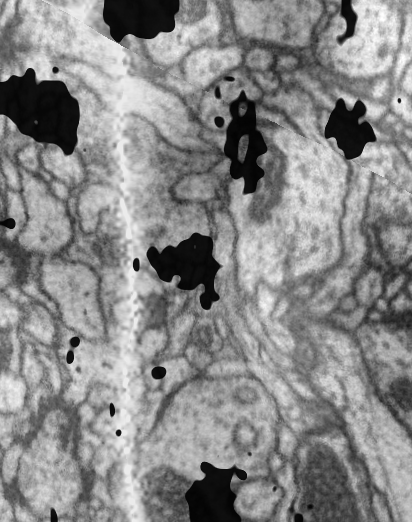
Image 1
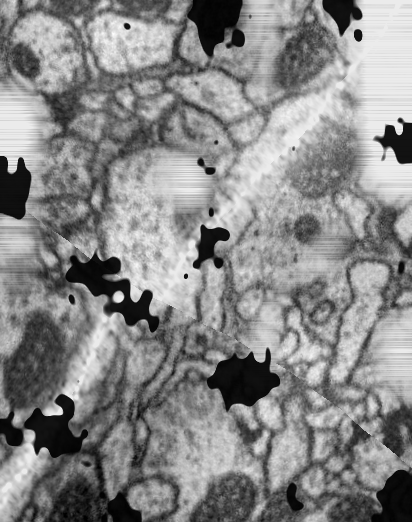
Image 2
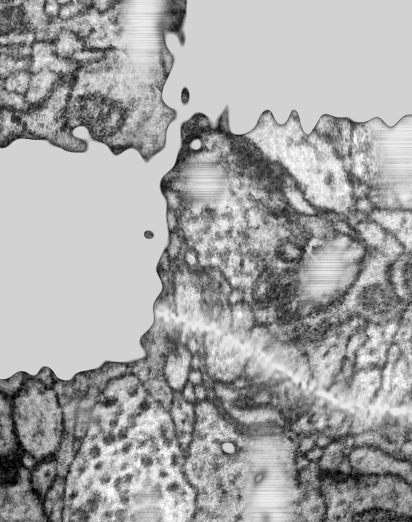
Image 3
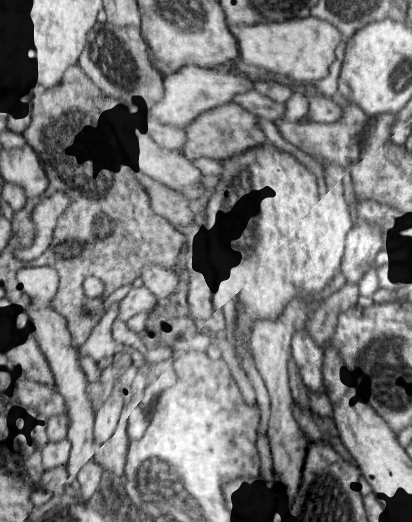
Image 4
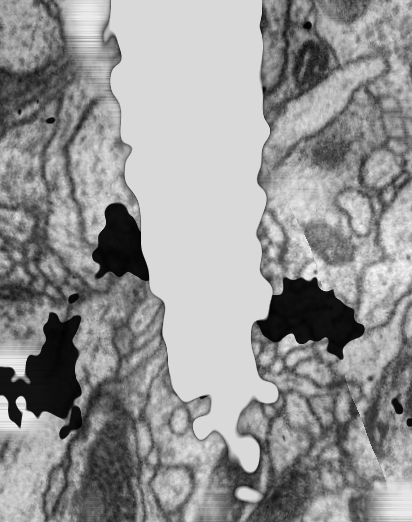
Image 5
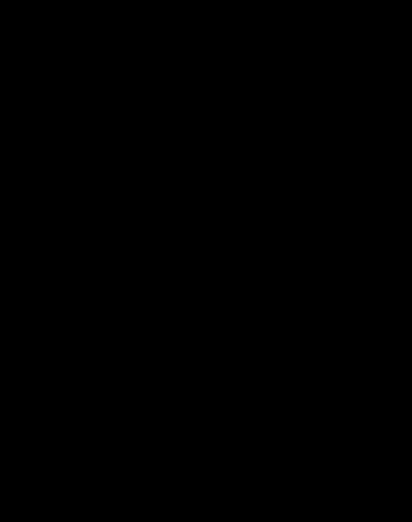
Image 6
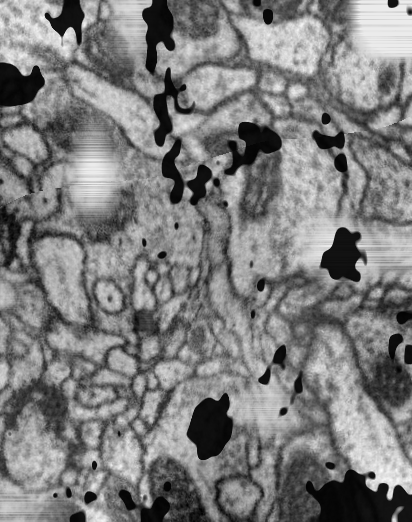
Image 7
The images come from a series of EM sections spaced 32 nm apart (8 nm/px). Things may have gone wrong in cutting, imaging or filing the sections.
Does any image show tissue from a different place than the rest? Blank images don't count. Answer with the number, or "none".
3

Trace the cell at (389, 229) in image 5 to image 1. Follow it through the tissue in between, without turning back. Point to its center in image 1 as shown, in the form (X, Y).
(72, 285)

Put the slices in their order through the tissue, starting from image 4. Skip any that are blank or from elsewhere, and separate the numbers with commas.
4, 2, 7, 1, 5

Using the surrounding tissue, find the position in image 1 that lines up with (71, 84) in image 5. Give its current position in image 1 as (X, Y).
(304, 91)

